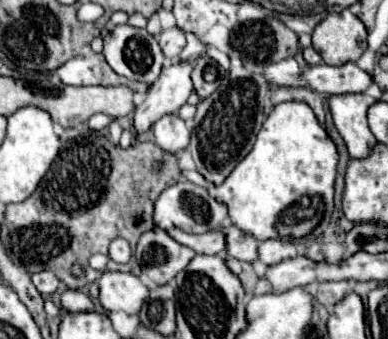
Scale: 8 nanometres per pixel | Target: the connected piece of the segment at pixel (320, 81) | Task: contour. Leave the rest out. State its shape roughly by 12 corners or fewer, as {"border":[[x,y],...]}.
{"border":[[355,63],[303,69],[301,77],[317,93],[361,93],[371,75]]}

